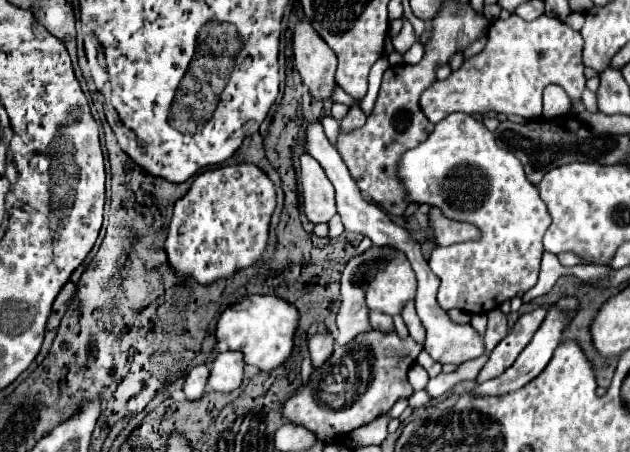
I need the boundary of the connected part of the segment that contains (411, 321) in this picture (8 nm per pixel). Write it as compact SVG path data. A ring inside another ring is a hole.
M410 300L410 304L406 304L406 308L402 310L402 318L406 322L406 328L408 328L410 336L416 342L424 342L426 340L426 330L422 328L422 322L418 320L418 314L414 310L414 300Z

